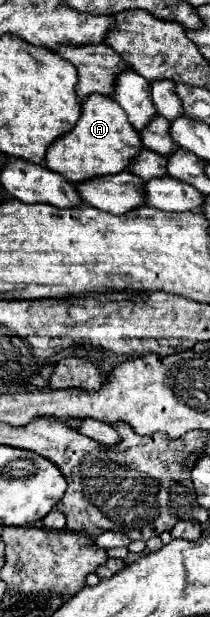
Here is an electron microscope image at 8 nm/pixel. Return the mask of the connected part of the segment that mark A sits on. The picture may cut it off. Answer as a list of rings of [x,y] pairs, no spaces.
[[[91,94],[83,102],[83,114],[75,128],[67,132],[61,140],[55,140],[45,158],[45,166],[57,174],[61,174],[71,184],[87,182],[97,176],[109,176],[129,170],[131,160],[143,150],[143,142],[139,140],[139,134],[135,128],[131,128],[131,122],[127,120],[127,114],[119,104],[115,104],[111,98],[101,94]]]

